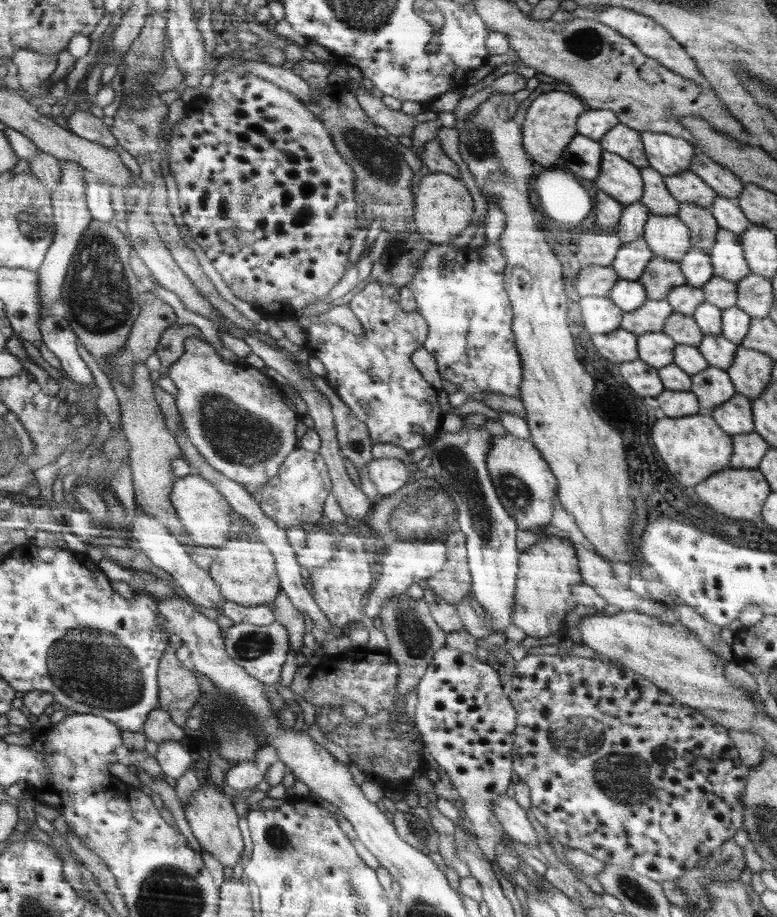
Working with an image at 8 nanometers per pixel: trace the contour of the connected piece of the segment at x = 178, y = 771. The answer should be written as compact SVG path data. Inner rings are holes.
M164 740L159 743L155 758L163 774L172 776L175 780L178 780L182 774L186 774L193 764L187 748L179 742L172 742L172 740Z

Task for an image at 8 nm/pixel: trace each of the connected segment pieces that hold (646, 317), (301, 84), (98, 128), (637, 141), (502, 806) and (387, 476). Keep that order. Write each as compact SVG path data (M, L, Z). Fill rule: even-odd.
M647 299L640 308L631 312L623 312L620 327L635 335L660 332L664 328L666 319L672 314L672 308L666 299Z
M237 59L237 62L246 67L246 72L277 84L280 88L301 98L303 102L311 102L313 100L313 94L308 83L292 69L284 69L282 66L278 67L262 61Z
M77 110L65 122L66 128L72 133L77 133L86 140L105 145L106 148L112 148L117 144L115 136L110 132L109 123L92 115L88 110Z
M621 122L604 135L599 143L604 151L619 154L639 169L649 166L649 160L641 141L641 134L636 129L623 125Z
M498 796L498 800L494 800L493 812L496 813L497 820L504 825L505 831L514 837L514 840L538 847L538 834L528 821L526 811L516 803L515 799Z
M373 458L367 465L368 476L376 486L380 497L393 495L408 483L410 467L404 465L400 459Z

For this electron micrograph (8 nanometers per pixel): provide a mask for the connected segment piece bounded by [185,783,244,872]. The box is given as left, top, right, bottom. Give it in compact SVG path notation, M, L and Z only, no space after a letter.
M205 783L200 790L196 790L196 794L192 794L190 804L186 806L185 816L194 836L201 844L201 848L212 858L216 858L230 872L230 866L234 866L238 862L238 858L244 850L242 836L238 830L238 816L232 808L231 798L222 794L220 790L216 790L216 787L206 786Z

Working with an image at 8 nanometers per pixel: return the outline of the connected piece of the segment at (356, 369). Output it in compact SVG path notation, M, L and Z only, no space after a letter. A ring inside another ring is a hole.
M372 280L367 286L364 286L360 292L352 296L351 302L348 304L351 308L352 314L356 316L356 319L362 324L363 333L359 335L350 332L340 326L332 325L330 321L324 321L324 323L314 322L312 320L310 328L306 327L305 334L307 335L306 346L312 351L312 356L318 358L325 364L326 372L324 374L325 382L336 392L336 395L342 400L342 403L347 404L353 415L364 422L369 430L369 435L373 444L378 443L390 443L400 448L403 448L406 452L412 453L416 448L422 448L422 446L430 446L434 444L434 441L438 441L439 434L444 432L442 421L446 418L446 412L442 412L442 392L438 388L432 386L424 380L424 377L420 374L420 371L413 365L411 361L411 354L416 352L418 348L425 346L425 340L428 338L429 334L429 324L424 317L420 316L418 312L403 312L400 307L400 303L395 302L392 296L384 296L382 294L382 288L378 286L377 280Z

